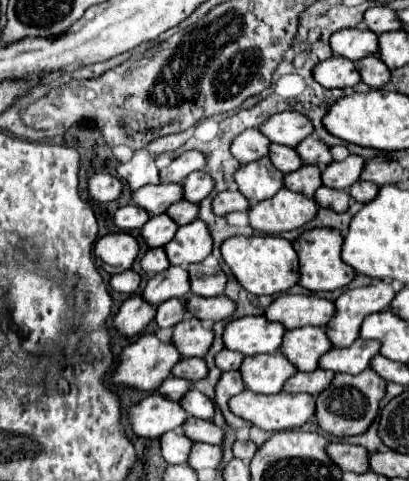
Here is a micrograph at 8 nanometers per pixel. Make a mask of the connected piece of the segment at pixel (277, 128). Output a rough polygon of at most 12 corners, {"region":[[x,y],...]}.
{"region":[[288,110],[260,130],[270,142],[294,148],[314,132],[310,118]]}

